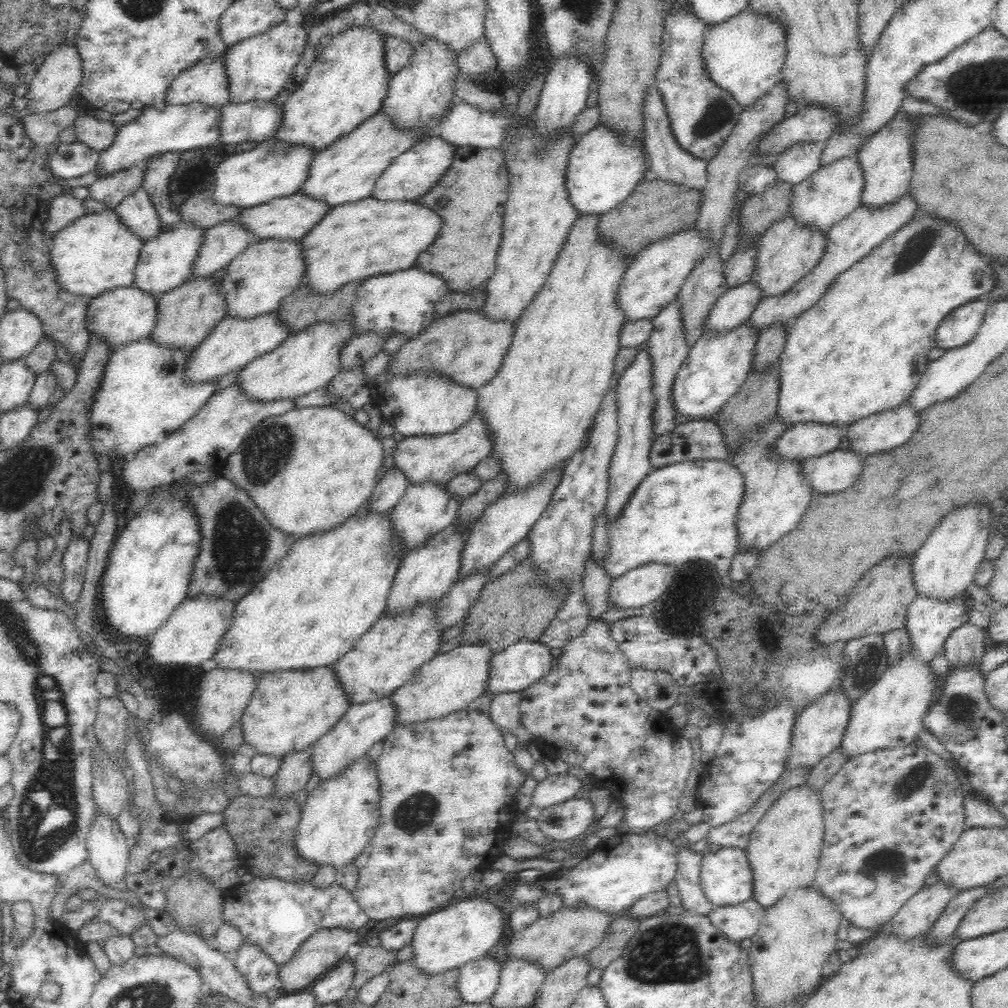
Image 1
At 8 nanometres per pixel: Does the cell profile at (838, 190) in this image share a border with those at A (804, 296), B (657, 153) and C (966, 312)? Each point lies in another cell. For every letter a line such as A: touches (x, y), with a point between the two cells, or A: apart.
A: touches (845, 215)
B: apart
C: apart

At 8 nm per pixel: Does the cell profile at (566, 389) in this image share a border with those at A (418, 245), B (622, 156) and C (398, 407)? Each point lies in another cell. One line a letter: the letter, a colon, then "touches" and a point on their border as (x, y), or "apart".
A: apart
B: touches (590, 212)
C: touches (478, 399)

